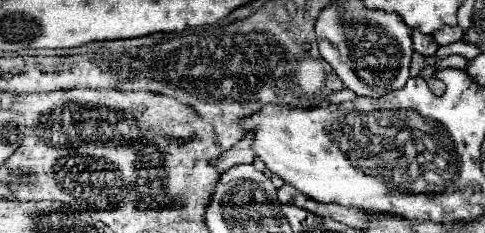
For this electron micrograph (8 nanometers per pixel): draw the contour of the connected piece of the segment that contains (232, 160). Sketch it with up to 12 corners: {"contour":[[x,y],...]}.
{"contour":[[248,134],[236,146],[210,162],[224,172],[234,164],[250,164],[252,156]]}

